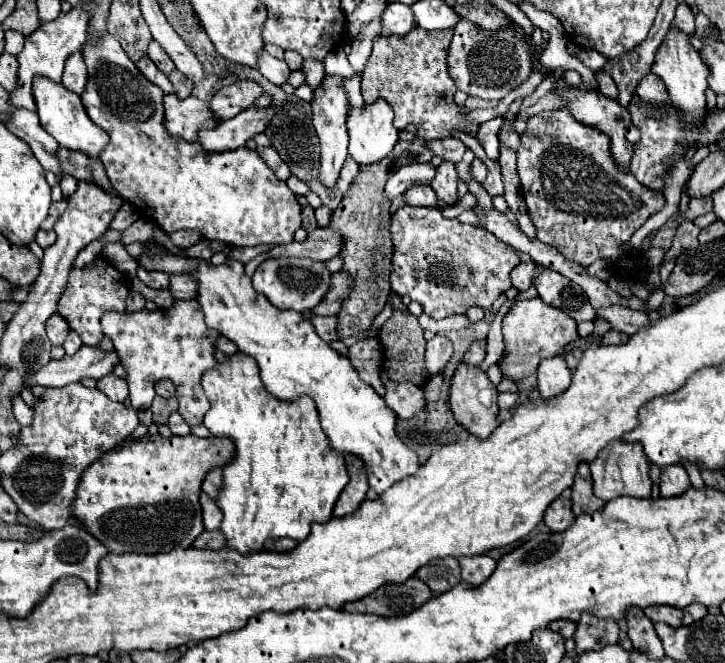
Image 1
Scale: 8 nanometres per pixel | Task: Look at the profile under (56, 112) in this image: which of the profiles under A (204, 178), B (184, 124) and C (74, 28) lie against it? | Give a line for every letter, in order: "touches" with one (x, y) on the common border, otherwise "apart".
A: touches (95, 124)
B: apart
C: touches (32, 87)

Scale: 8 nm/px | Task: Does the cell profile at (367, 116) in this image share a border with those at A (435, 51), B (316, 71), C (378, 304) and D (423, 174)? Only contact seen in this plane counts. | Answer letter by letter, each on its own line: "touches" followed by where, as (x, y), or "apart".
A: touches (391, 108)
B: apart
C: touches (381, 160)
D: apart

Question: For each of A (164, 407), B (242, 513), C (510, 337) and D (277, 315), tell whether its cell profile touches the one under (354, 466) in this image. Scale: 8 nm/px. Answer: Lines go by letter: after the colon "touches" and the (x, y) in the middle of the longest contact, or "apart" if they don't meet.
A: apart
B: touches (341, 492)
C: apart
D: touches (364, 469)

